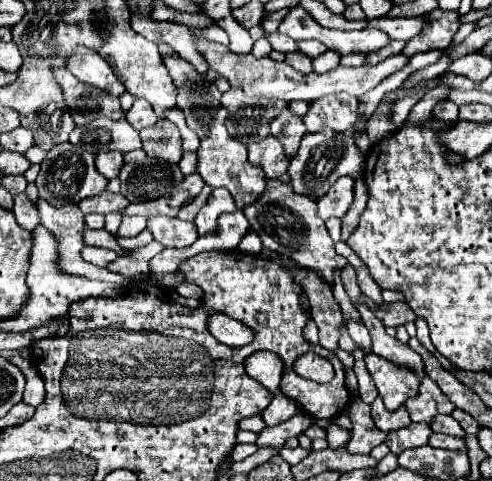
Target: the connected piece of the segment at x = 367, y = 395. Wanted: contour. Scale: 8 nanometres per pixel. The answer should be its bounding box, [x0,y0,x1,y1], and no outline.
[349,344,377,404]

